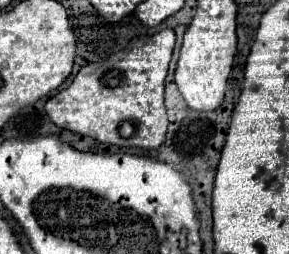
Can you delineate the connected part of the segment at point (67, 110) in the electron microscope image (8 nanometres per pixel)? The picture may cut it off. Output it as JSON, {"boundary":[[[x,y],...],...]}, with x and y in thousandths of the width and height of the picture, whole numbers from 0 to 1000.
{"boundary":[[[574,106],[554,130],[512,146],[484,185],[464,185],[436,209],[415,240],[367,240],[367,248],[304,248],[270,280],[256,319],[201,358],[187,382],[159,398],[159,445],[215,508],[311,531],[353,563],[408,571],[408,579],[491,579],[491,587],[540,587],[567,563],[581,461],[567,421],[567,311],[581,287],[581,248],[595,232],[595,193],[609,169],[602,114]]]}

